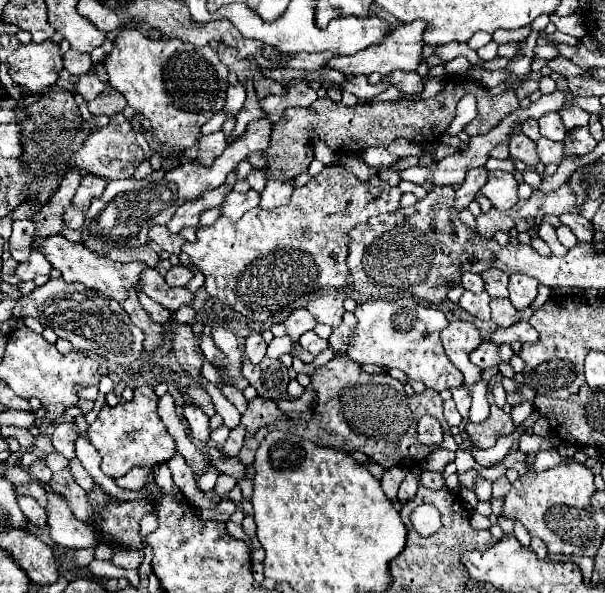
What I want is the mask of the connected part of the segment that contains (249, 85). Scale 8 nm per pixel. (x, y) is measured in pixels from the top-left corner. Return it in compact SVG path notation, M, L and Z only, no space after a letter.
M246 80L246 92L248 92L248 96L246 96L246 102L244 102L242 110L236 116L236 126L234 126L234 132L232 132L230 140L234 140L236 136L242 136L242 132L246 132L248 122L258 120L258 118L264 116L264 110L260 108L260 98L256 96L252 80Z

